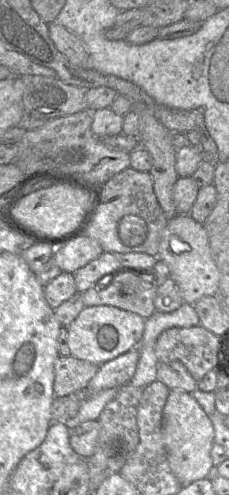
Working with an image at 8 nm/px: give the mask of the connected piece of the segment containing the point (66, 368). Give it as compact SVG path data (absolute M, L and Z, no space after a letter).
M70 356L58 357L54 366L53 391L55 397L83 394L95 376L97 365Z

